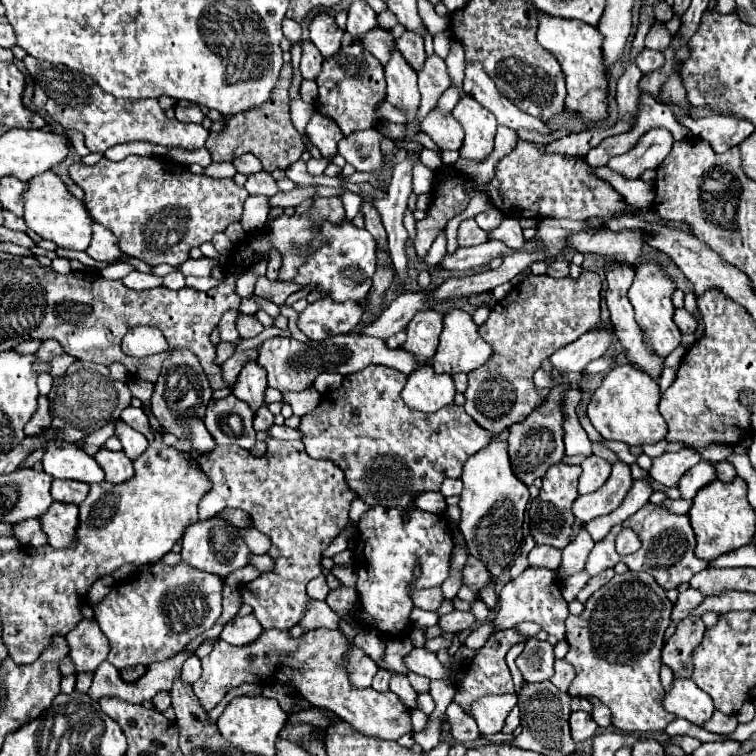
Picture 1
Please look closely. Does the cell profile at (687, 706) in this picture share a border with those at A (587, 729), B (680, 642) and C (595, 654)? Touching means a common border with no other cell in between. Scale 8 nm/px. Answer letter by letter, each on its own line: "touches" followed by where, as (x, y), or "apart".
A: apart
B: touches (682, 677)
C: touches (664, 707)

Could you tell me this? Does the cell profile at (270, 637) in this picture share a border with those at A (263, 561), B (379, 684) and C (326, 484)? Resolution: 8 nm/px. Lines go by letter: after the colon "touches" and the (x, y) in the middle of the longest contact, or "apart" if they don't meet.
A: apart
B: touches (378, 691)
C: touches (276, 628)

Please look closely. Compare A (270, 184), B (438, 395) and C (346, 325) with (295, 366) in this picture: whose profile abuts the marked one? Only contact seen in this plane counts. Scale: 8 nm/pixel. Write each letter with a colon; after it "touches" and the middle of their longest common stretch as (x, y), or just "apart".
A: apart
B: touches (415, 370)
C: touches (337, 334)

